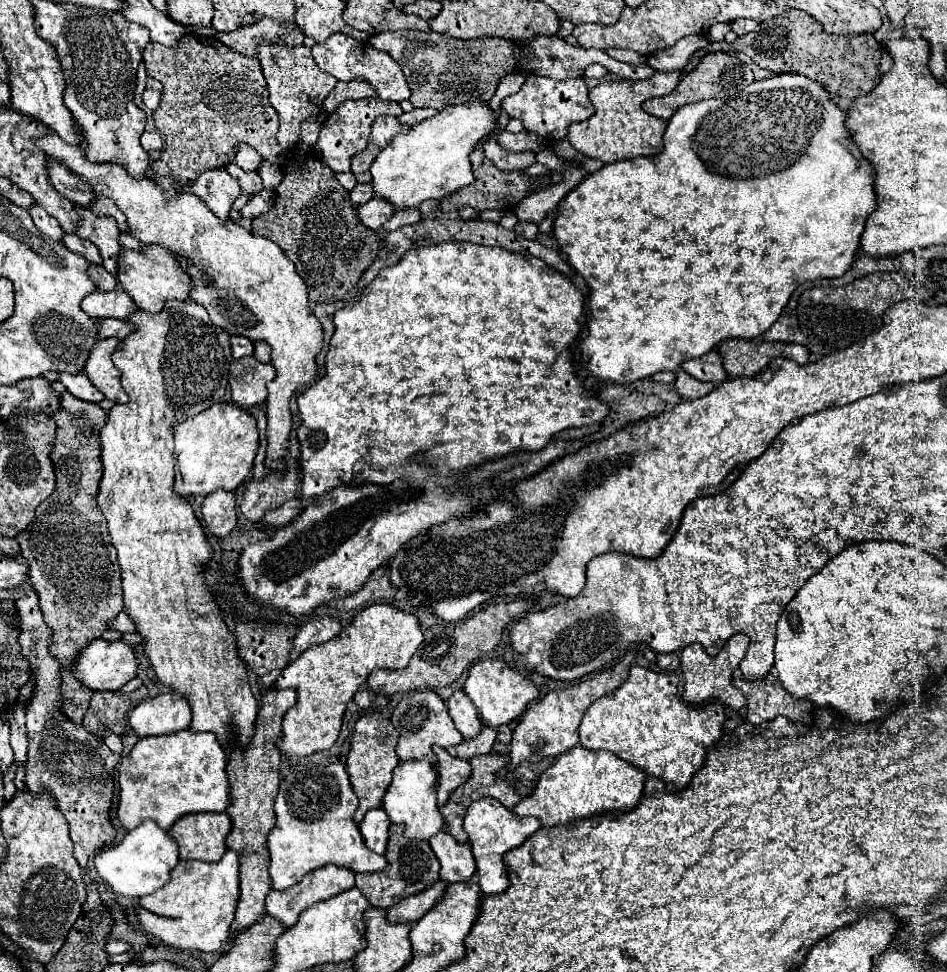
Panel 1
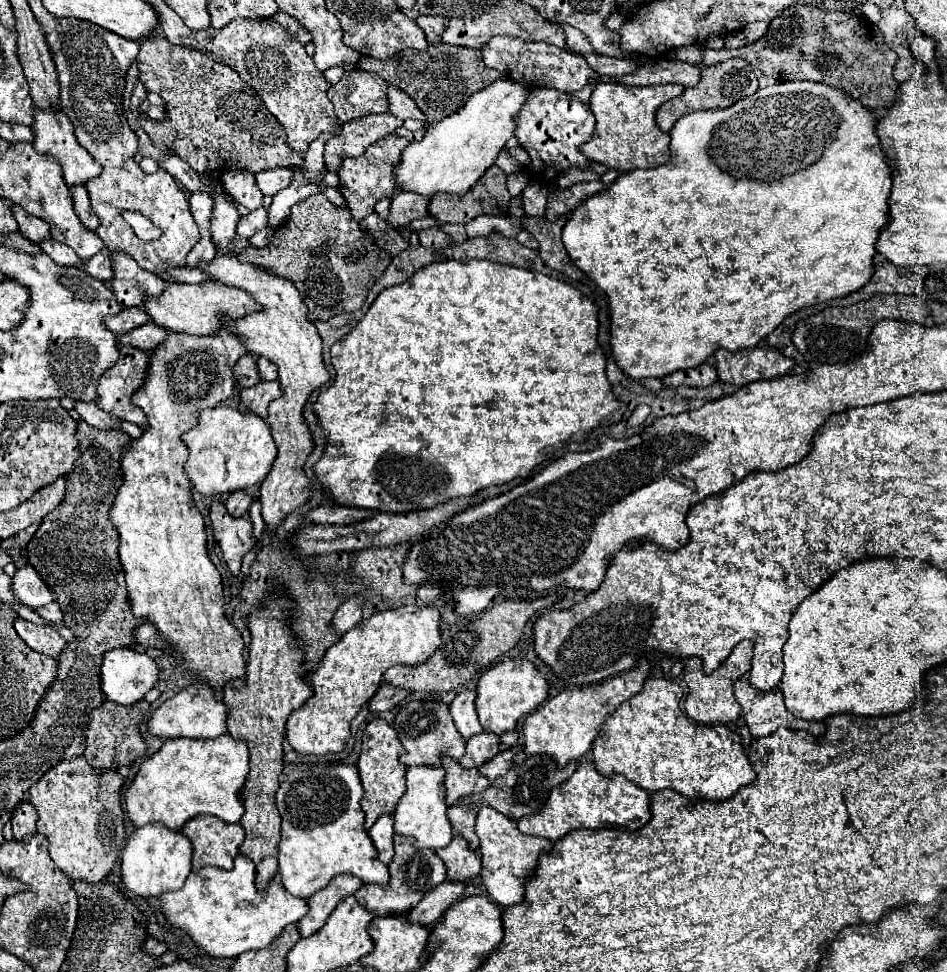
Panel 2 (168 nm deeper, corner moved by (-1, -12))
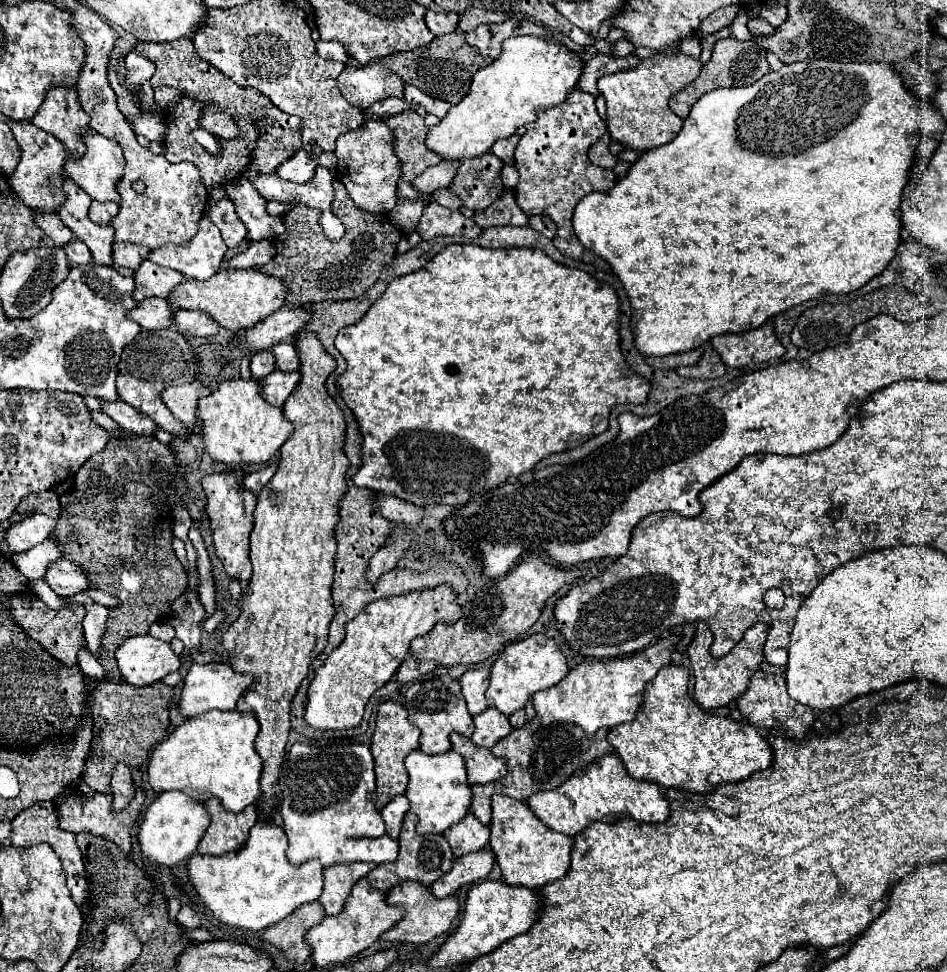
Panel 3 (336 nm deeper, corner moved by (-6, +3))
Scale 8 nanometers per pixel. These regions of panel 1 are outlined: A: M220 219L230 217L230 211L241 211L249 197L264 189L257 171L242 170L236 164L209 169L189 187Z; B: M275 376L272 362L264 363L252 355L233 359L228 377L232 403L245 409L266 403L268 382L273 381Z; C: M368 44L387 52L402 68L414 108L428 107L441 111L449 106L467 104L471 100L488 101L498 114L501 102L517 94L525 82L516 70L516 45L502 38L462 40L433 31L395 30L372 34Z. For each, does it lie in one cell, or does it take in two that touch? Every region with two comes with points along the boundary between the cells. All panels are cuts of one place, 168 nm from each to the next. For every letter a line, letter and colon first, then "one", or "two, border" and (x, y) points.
A: two, border (226, 167), (225, 169), (237, 180), (240, 187), (239, 194), (232, 201), (232, 208)
B: one
C: two, border (516, 71), (507, 74), (496, 85), (494, 93), (488, 101)

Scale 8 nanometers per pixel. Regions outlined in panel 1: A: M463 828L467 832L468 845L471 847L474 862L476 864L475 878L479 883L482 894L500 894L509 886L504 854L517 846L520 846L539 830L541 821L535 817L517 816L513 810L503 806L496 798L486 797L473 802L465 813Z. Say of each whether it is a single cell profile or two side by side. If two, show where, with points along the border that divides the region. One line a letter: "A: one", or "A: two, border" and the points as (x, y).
A: one

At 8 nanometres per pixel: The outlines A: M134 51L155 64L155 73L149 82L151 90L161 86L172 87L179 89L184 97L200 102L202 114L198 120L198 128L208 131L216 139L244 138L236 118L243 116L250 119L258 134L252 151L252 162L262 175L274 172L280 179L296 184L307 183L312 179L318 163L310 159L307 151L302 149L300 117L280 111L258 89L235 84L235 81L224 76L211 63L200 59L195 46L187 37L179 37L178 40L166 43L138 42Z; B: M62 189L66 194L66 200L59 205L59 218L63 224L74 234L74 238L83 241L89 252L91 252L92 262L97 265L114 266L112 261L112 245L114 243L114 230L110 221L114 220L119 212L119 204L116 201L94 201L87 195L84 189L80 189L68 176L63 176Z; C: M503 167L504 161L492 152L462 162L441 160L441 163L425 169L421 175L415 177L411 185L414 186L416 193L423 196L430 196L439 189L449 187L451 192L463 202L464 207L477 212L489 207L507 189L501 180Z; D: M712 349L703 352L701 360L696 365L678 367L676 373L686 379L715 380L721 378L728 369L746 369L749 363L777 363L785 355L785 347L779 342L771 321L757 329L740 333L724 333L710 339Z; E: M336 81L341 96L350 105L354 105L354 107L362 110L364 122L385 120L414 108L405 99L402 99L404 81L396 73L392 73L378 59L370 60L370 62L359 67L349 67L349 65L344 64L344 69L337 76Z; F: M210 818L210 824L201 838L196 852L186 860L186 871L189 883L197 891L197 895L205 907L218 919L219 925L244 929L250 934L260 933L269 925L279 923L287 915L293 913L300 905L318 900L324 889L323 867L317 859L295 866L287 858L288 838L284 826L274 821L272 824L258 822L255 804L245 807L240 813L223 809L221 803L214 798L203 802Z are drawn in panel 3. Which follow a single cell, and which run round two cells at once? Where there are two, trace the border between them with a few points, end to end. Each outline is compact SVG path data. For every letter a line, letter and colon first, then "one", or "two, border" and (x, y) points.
A: two, border (301, 149), (297, 150), (289, 158), (286, 158), (274, 171)
B: two, border (92, 200), (87, 209), (88, 217), (94, 222), (109, 224)
C: two, border (461, 162), (455, 174), (448, 186)
D: two, border (712, 347), (720, 356), (722, 362), (729, 368)
E: two, border (401, 98), (387, 96), (376, 100), (362, 110)
F: two, border (258, 822), (248, 831), (248, 837), (243, 845), (236, 850), (222, 854), (196, 852)

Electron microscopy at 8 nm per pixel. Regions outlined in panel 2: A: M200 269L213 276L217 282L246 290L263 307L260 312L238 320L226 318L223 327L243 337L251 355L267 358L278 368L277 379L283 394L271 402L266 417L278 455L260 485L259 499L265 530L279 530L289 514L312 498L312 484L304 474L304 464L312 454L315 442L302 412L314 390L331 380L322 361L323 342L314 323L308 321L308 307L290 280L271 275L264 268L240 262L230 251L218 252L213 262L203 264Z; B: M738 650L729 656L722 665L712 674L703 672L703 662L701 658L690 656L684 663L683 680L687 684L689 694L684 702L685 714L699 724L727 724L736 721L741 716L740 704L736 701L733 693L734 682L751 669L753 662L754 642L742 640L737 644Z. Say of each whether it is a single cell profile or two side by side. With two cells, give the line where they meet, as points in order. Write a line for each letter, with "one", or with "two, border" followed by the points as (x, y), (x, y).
A: one
B: one

